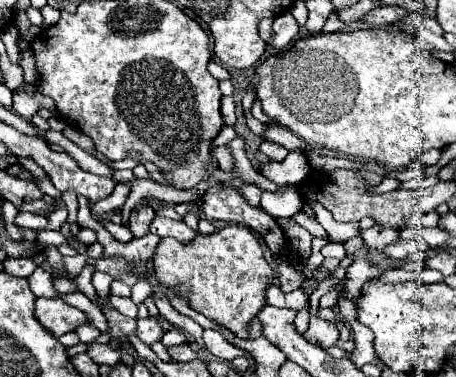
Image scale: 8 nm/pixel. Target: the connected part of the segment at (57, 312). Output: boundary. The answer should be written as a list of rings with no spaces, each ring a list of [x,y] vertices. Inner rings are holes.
[[[40,297],[40,299],[36,299],[34,313],[36,313],[36,319],[56,337],[60,337],[68,331],[74,331],[80,325],[90,323],[84,311],[68,305],[60,297],[52,297],[52,299]]]

